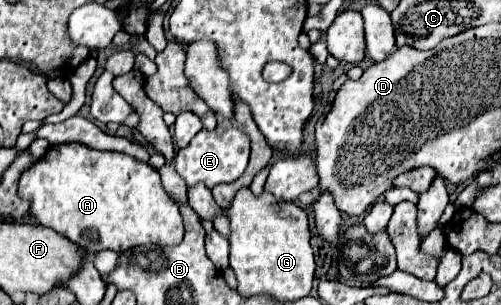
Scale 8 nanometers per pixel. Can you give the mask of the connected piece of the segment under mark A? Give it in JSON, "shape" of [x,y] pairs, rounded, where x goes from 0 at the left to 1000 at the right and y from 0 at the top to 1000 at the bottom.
{"shape":[[[118,472],[118,479],[102,479],[74,531],[66,531],[38,584],[38,643],[46,656],[58,656],[62,662],[62,682],[58,682],[58,702],[62,715],[70,721],[74,741],[90,741],[90,748],[102,748],[118,767],[126,767],[130,780],[138,780],[146,800],[162,807],[166,820],[174,820],[182,839],[202,826],[202,820],[230,820],[230,826],[246,826],[246,820],[257,820],[265,807],[285,807],[285,800],[357,800],[365,787],[365,721],[361,721],[361,702],[357,702],[357,682],[349,675],[345,656],[337,656],[337,636],[329,630],[325,603],[321,603],[321,577],[309,551],[301,551],[297,538],[289,531],[273,531],[269,518],[253,511],[253,505],[242,505],[242,498],[198,498],[198,492],[186,492],[178,479],[166,479],[166,472]]]}

